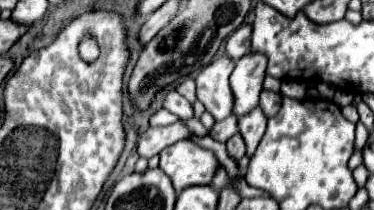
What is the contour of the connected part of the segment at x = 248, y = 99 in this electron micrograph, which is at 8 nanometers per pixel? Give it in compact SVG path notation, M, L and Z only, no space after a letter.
M248 53L236 63L236 69L230 77L230 85L236 101L234 103L236 117L252 111L252 107L258 105L262 83L266 77L266 63L268 63L266 55L260 53Z

